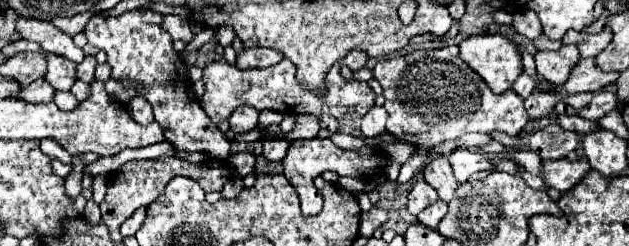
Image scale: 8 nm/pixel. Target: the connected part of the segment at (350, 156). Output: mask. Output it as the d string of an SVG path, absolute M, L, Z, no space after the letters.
M312 138L312 140L294 140L288 148L288 154L282 164L284 164L282 174L296 188L302 214L308 217L318 214L323 207L322 194L313 185L316 176L320 176L326 170L338 172L340 176L354 176L354 178L382 176L382 174L386 174L388 158L374 146L362 146L360 150L342 150L330 138Z

